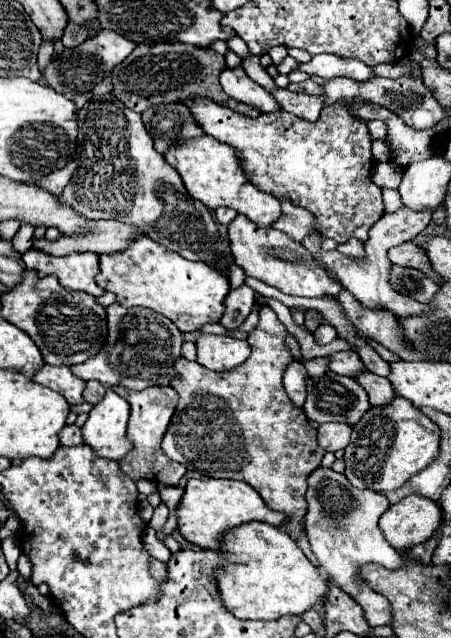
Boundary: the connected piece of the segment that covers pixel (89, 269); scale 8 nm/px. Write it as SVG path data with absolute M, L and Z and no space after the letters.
M31 248L23 254L23 262L27 268L37 270L39 276L55 274L59 278L59 284L63 284L67 290L81 290L93 296L101 296L105 292L95 282L95 276L99 274L99 256L93 252L57 258Z

